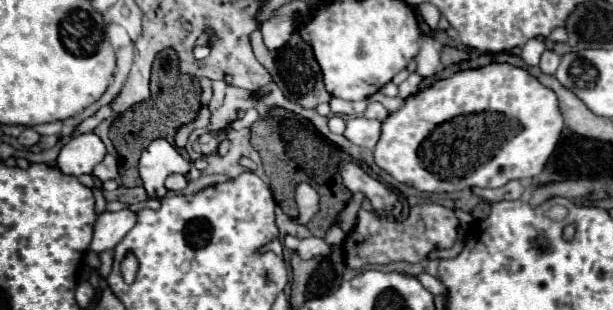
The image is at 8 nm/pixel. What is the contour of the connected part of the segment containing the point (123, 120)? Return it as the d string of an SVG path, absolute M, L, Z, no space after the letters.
M162 53L156 57L152 65L152 75L150 75L150 97L144 103L136 103L136 107L128 109L122 113L110 127L110 141L114 143L118 151L118 167L120 167L120 179L124 187L138 187L142 185L140 175L138 175L138 159L142 151L158 137L174 137L178 129L190 121L196 119L200 111L200 83L198 77L180 73L178 69L178 59L174 57L170 63L170 69L164 71L162 61L168 53Z

